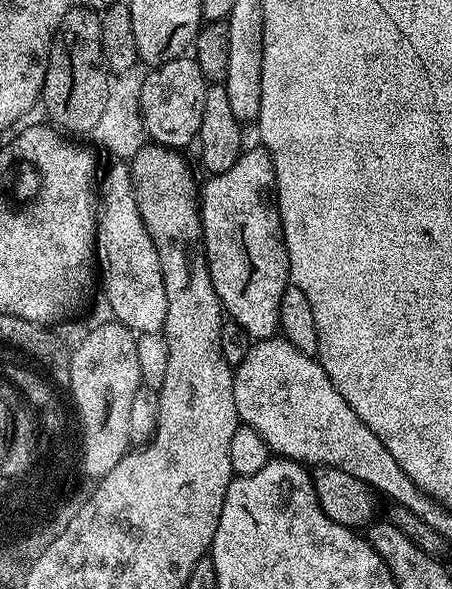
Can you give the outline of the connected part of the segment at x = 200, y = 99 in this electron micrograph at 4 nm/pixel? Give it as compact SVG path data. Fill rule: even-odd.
M181 57L153 66L140 84L140 116L144 122L144 134L153 144L169 149L184 149L197 142L202 125L202 105L206 105L206 93L209 84L204 78L202 69L198 69L195 58Z

